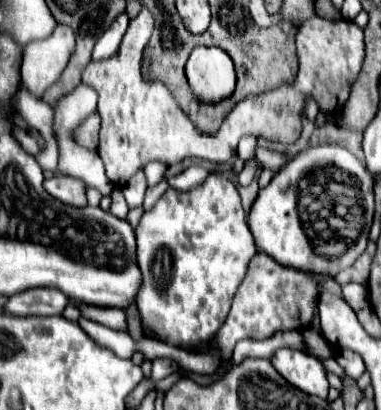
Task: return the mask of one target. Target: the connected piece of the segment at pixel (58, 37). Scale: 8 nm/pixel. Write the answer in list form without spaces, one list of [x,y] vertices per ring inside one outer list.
[[[57,23],[47,39],[27,43],[21,59],[21,81],[35,95],[43,97],[45,89],[59,79],[75,49],[73,29]]]

